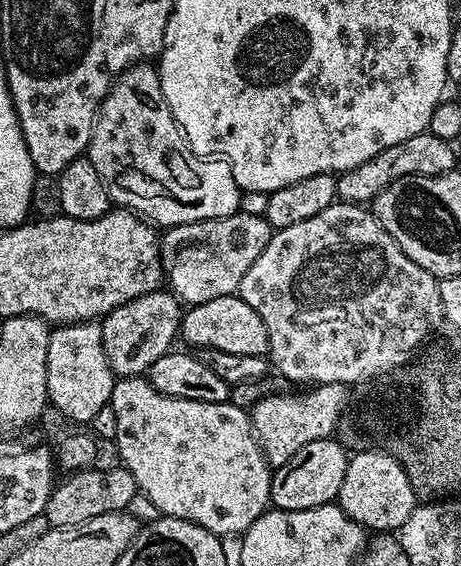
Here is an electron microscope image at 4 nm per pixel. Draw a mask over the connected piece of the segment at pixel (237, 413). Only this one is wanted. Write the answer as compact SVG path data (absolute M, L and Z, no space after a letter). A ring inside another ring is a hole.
M146 375L124 376L116 379L109 406L117 418L117 434L113 444L114 447L119 447L119 456L123 459L120 460L122 467L127 468L129 474L133 474L136 489L147 495L149 502L153 502L153 506L157 506L160 514L188 520L205 530L209 530L214 536L228 538L227 536L236 535L235 537L238 537L246 532L249 526L253 526L253 522L257 522L257 518L261 518L263 512L268 511L271 504L271 474L273 469L265 457L263 457L263 452L259 448L259 442L251 430L251 418L248 409L238 408L230 402L225 404L193 402L189 398L173 398L169 394L161 394L161 390L154 388Z

